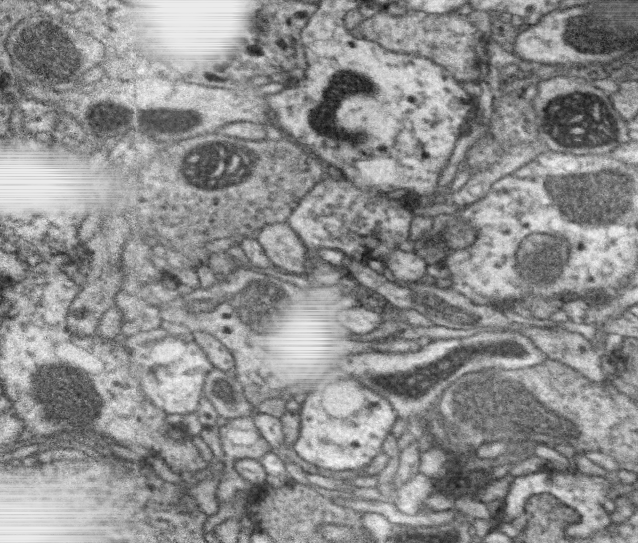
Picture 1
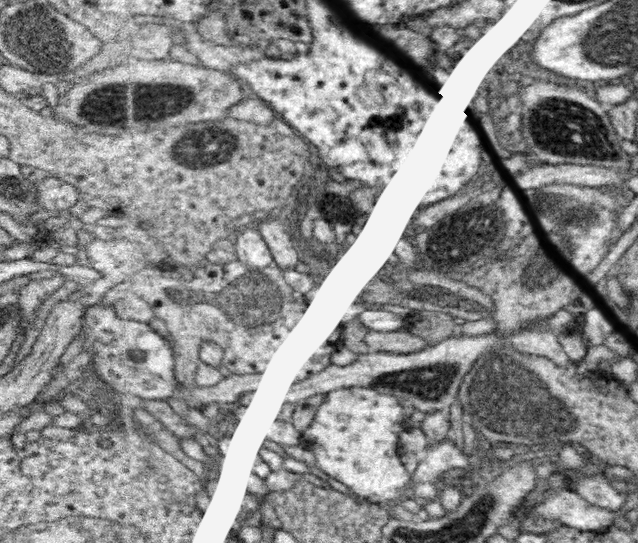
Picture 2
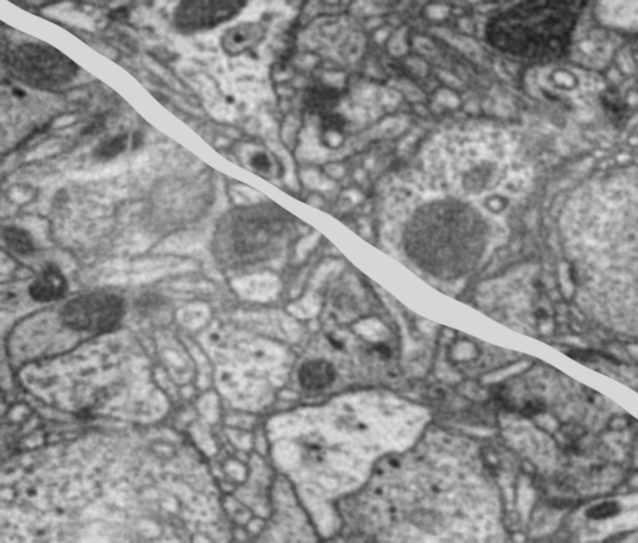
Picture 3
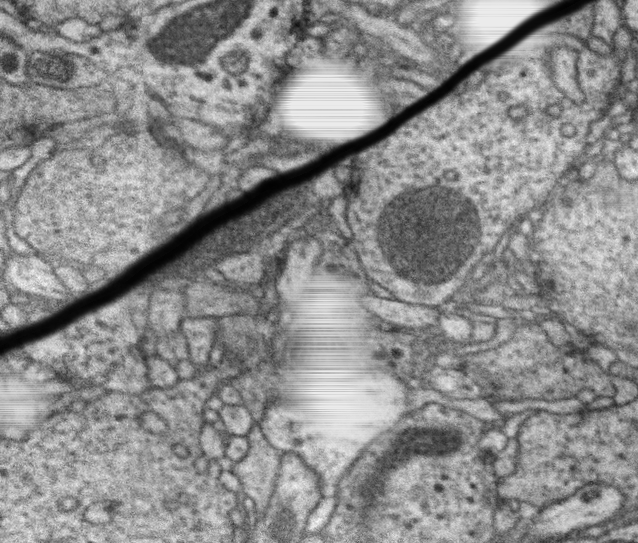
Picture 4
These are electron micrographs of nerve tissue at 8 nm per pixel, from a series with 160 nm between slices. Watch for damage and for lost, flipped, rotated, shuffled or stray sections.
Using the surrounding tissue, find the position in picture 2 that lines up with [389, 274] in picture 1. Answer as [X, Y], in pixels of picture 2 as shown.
[413, 274]

